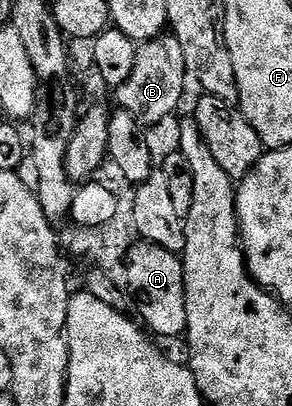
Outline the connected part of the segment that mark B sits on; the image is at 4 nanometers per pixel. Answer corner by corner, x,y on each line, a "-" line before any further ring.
167,32
138,45
135,70
132,71
131,78
114,91
113,96
116,96
117,106
122,111
129,112
138,124
148,128
161,123
176,110
185,92
185,82
187,84
188,80
183,48
179,40
173,37
172,33

